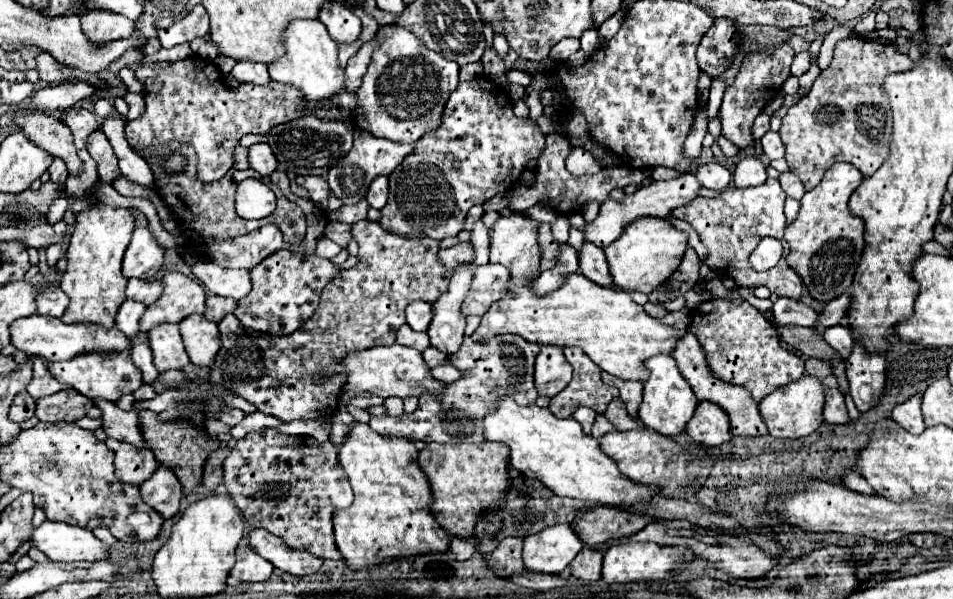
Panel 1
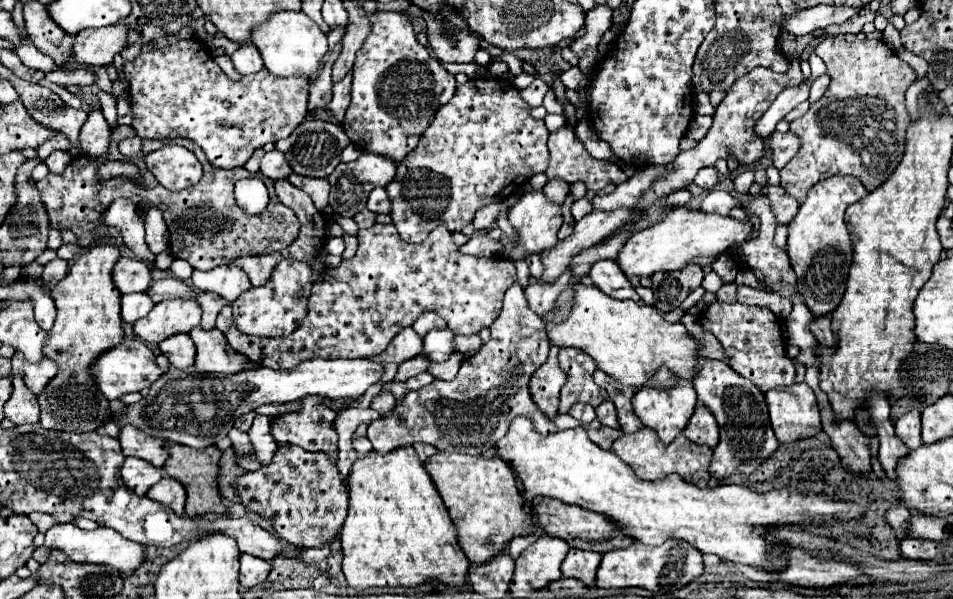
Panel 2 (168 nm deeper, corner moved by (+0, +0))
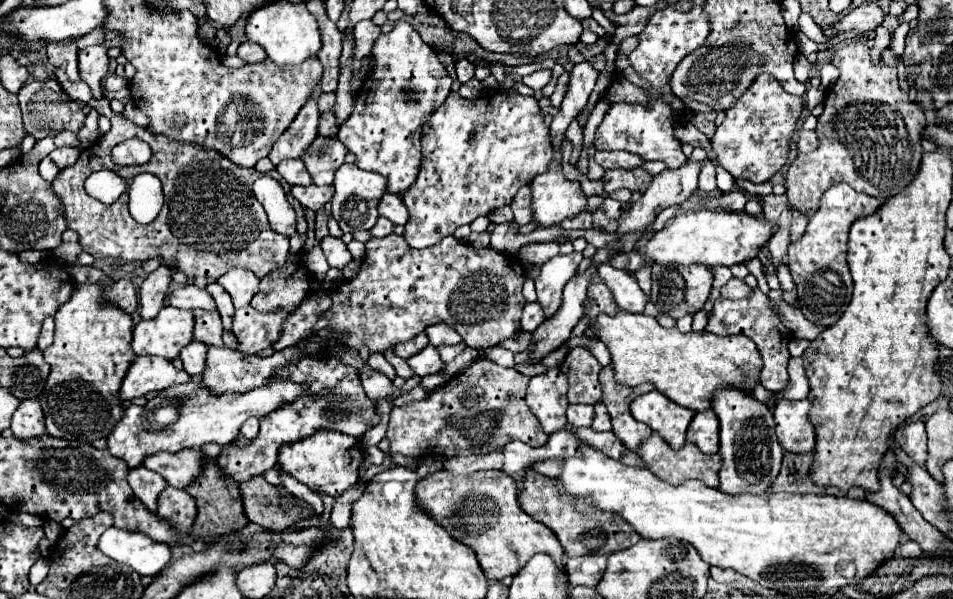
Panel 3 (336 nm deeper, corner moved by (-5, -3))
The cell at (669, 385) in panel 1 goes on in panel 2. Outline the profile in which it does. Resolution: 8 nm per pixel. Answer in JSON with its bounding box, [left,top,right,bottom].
[632,367,696,443]

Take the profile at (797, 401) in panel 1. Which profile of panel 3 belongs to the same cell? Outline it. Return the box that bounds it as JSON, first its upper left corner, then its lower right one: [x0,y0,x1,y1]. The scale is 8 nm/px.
[773,398,815,454]

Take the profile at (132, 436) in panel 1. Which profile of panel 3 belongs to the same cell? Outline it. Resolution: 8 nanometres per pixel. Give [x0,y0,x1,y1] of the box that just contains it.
[145,450,207,488]

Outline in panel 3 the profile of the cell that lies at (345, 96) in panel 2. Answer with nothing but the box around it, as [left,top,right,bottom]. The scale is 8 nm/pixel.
[317,112,339,136]

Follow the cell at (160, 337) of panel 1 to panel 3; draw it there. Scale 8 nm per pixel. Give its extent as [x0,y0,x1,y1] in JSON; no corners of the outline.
[181,342,207,376]

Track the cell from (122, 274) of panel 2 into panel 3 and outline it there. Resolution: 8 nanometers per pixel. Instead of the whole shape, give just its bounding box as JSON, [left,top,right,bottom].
[101,280,137,314]

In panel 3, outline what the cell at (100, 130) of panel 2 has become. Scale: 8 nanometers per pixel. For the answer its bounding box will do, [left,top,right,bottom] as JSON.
[79,46,109,98]

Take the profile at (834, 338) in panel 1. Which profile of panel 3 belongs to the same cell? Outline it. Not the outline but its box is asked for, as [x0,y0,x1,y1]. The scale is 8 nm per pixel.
[769,290,823,340]

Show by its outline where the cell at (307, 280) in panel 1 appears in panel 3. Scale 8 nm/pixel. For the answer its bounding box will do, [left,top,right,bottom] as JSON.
[233,306,289,356]

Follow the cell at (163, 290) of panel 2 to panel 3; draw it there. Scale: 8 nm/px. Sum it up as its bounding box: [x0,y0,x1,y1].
[169,284,215,310]

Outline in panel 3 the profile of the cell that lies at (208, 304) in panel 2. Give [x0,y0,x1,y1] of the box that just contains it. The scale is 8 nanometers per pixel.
[193,310,223,346]

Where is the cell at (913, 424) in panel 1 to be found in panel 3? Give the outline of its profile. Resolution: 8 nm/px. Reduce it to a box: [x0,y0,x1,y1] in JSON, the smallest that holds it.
[895,422,927,464]

